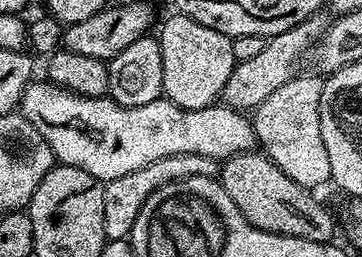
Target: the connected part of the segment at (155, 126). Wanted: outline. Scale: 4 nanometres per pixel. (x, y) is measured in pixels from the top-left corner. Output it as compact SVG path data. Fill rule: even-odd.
M33 80L22 92L18 110L26 120L30 120L30 124L34 124L34 128L38 128L38 132L42 132L46 144L50 144L53 159L59 165L82 168L82 172L90 172L90 176L103 183L118 180L118 176L126 176L126 172L138 172L138 168L146 168L146 164L154 164L154 160L166 160L166 156L206 156L223 160L233 158L235 154L249 153L257 145L251 121L241 111L231 110L223 104L183 110L161 96L150 104L120 106L108 96L87 98L73 90L63 90L47 80Z

